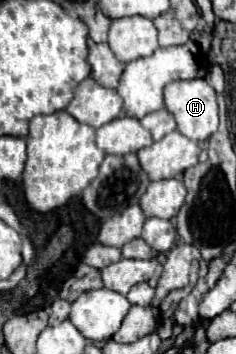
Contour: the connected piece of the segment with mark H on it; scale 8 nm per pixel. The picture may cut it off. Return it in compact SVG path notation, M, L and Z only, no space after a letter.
M192 78L192 80L174 80L164 88L164 104L168 112L176 120L178 132L188 136L194 142L208 140L216 128L218 128L218 104L216 104L216 92L214 88L202 80L202 78Z

